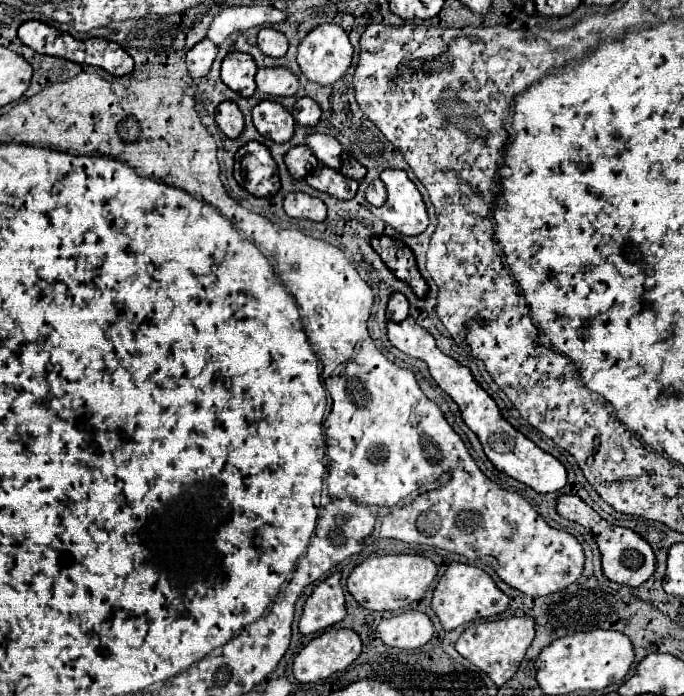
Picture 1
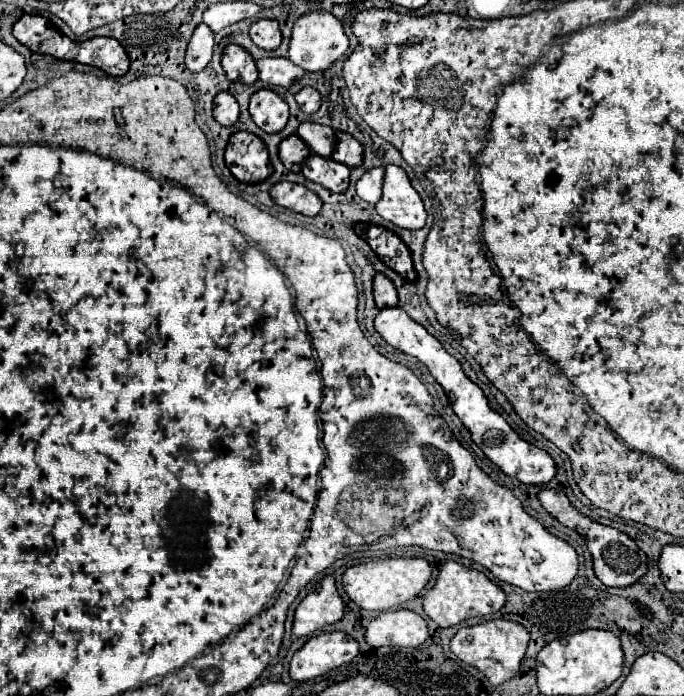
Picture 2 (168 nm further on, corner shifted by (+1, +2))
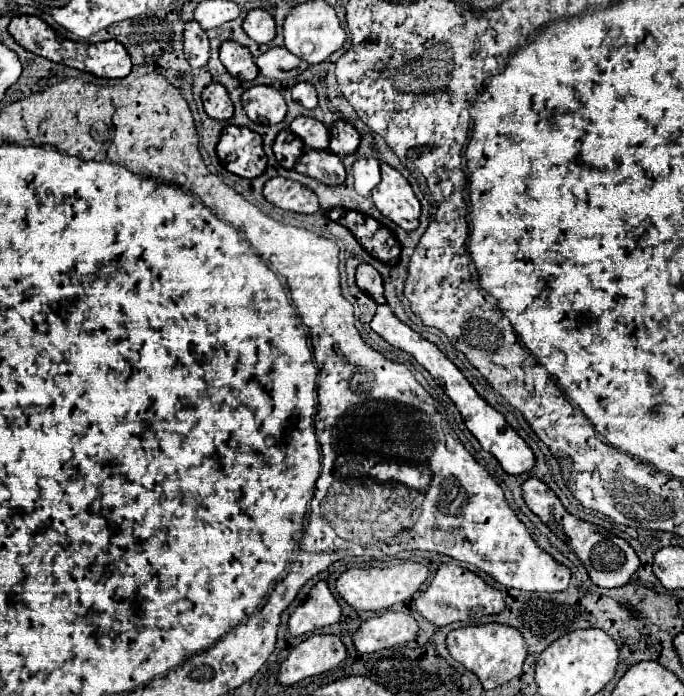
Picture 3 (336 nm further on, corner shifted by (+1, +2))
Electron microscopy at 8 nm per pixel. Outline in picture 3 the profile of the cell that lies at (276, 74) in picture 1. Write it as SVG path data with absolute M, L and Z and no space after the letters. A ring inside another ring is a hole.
M271 48L265 54L261 54L255 64L259 66L259 72L271 80L277 80L281 74L291 72L295 68L299 68L301 72L309 66L307 62L303 62L297 56L291 56L291 52L287 48Z

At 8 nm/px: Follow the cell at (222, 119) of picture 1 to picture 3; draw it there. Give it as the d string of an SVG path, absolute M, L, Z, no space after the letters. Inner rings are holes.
M209 84L203 90L205 112L215 120L229 120L233 116L233 102L221 84Z

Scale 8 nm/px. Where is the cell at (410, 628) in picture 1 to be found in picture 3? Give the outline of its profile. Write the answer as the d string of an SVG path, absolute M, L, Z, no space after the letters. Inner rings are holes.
M385 612L365 620L353 634L353 642L361 654L371 654L403 642L411 642L417 638L417 634L419 624L411 614Z

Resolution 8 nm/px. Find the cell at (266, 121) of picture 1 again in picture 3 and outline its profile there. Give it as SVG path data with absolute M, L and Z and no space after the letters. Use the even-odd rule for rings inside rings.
M253 86L241 96L241 102L247 116L259 124L279 124L287 114L287 104L273 86Z

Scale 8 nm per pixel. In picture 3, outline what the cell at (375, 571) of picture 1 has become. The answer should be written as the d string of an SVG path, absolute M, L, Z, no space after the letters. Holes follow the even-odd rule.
M403 562L389 568L349 568L339 576L335 588L351 608L379 612L399 602L405 602L407 598L413 598L425 580L427 580L427 568L423 564Z

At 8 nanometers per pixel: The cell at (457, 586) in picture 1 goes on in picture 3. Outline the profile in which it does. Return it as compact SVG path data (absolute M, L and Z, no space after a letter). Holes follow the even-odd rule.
M453 562L441 564L429 588L413 602L413 610L417 610L423 618L427 618L435 626L447 626L451 622L467 622L471 618L481 618L485 614L497 614L503 608L505 608L505 598L499 590L491 588L475 572L465 570Z

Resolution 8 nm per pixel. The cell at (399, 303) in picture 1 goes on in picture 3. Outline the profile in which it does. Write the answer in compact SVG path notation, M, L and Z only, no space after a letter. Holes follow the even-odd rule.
M361 264L359 268L357 268L357 276L355 276L357 280L357 286L365 292L365 294L369 294L377 304L385 304L385 288L383 288L383 278L381 278L381 274L373 268L373 266L369 266L369 264Z

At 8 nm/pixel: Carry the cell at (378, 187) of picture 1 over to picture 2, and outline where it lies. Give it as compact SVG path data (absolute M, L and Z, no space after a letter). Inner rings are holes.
M371 168L367 170L359 182L357 182L357 196L369 204L375 204L381 196L381 186L383 186L383 168Z

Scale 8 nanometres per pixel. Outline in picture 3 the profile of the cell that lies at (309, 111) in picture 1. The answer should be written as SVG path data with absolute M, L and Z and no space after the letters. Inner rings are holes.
M299 82L299 84L293 86L293 100L299 102L303 108L311 110L317 104L317 92L315 92L315 88L311 84Z

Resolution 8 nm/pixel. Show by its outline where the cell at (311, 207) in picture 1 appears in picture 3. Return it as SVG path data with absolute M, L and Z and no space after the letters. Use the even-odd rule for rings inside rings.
M271 178L267 180L263 194L267 202L291 210L291 212L301 212L301 214L315 214L319 210L319 200L313 190L307 186L287 180L287 178Z

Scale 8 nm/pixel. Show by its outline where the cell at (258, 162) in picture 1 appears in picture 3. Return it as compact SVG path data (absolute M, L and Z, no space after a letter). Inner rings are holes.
M227 126L217 144L217 156L229 172L241 178L257 178L267 166L261 136L249 128Z

